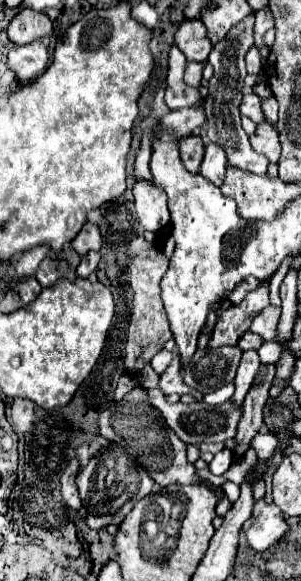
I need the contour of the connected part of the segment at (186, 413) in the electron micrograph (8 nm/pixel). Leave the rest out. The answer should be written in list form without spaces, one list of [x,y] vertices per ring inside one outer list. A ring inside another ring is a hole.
[[[153,388],[153,390],[147,390],[147,398],[151,404],[155,404],[167,426],[185,442],[185,444],[203,444],[203,442],[223,442],[227,438],[235,438],[237,434],[237,426],[239,426],[239,420],[241,420],[241,414],[243,414],[243,408],[237,406],[233,400],[227,400],[219,406],[211,406],[211,404],[205,404],[205,402],[193,402],[193,404],[183,404],[183,402],[177,402],[177,404],[167,404],[165,402],[165,396],[159,388]]]

